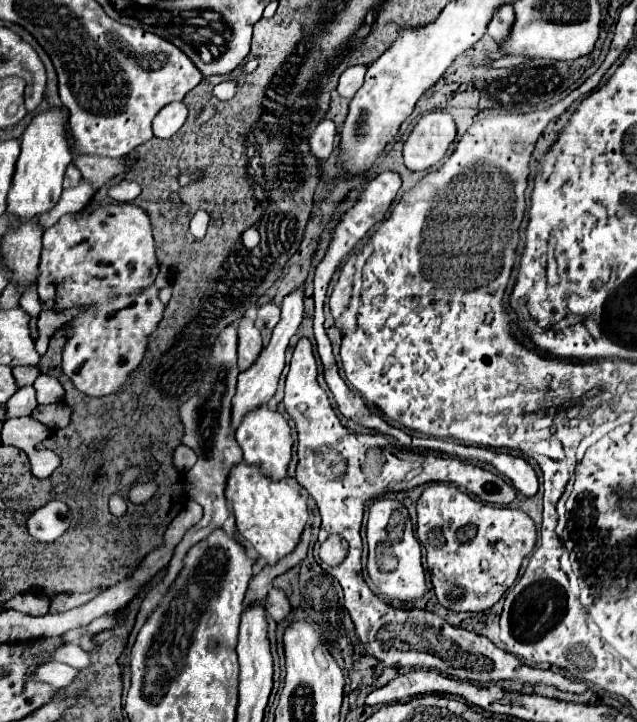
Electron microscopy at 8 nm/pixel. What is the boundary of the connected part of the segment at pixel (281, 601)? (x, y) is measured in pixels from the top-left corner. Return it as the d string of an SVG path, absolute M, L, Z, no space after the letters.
M270 589L268 597L266 597L266 611L272 619L276 621L284 621L290 615L290 603L286 599L286 595L280 589Z

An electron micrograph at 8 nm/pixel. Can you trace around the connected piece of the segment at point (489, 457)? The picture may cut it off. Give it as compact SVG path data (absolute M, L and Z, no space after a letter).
M482 449L482 461L490 463L494 469L498 469L502 475L506 475L514 489L520 491L526 497L534 497L538 491L538 477L534 469L526 463L522 457L514 457L508 453L494 453L488 449Z

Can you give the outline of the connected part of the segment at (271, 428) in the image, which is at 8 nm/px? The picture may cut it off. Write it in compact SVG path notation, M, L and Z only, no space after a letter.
M262 405L262 409L256 409L256 413L248 413L248 417L244 417L240 423L240 429L236 429L236 441L242 447L244 461L248 465L258 465L260 471L274 481L286 479L286 471L292 461L292 437L286 419L278 411Z

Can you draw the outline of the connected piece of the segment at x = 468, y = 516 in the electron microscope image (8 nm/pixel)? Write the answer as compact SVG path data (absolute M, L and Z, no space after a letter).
M432 483L420 495L416 533L428 553L428 571L438 603L450 611L484 611L498 603L508 587L516 581L524 557L536 545L534 521L524 511L482 505L458 491L454 485L446 483Z

